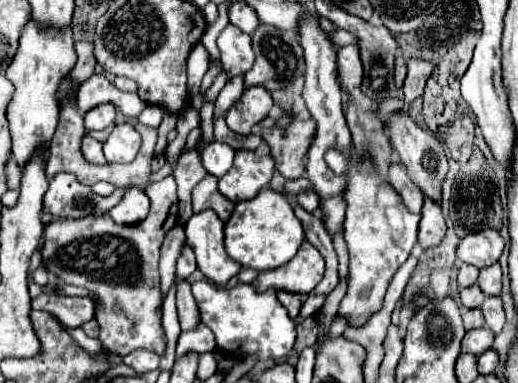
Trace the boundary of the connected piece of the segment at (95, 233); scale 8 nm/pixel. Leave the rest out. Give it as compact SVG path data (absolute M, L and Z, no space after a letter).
M173 175L147 187L151 211L135 225L115 225L109 213L83 219L53 219L45 225L41 263L59 281L83 287L97 299L95 319L99 321L99 343L103 351L125 357L143 347L165 355L165 331L161 325L163 293L159 289L159 249L165 233L178 222L177 183Z

